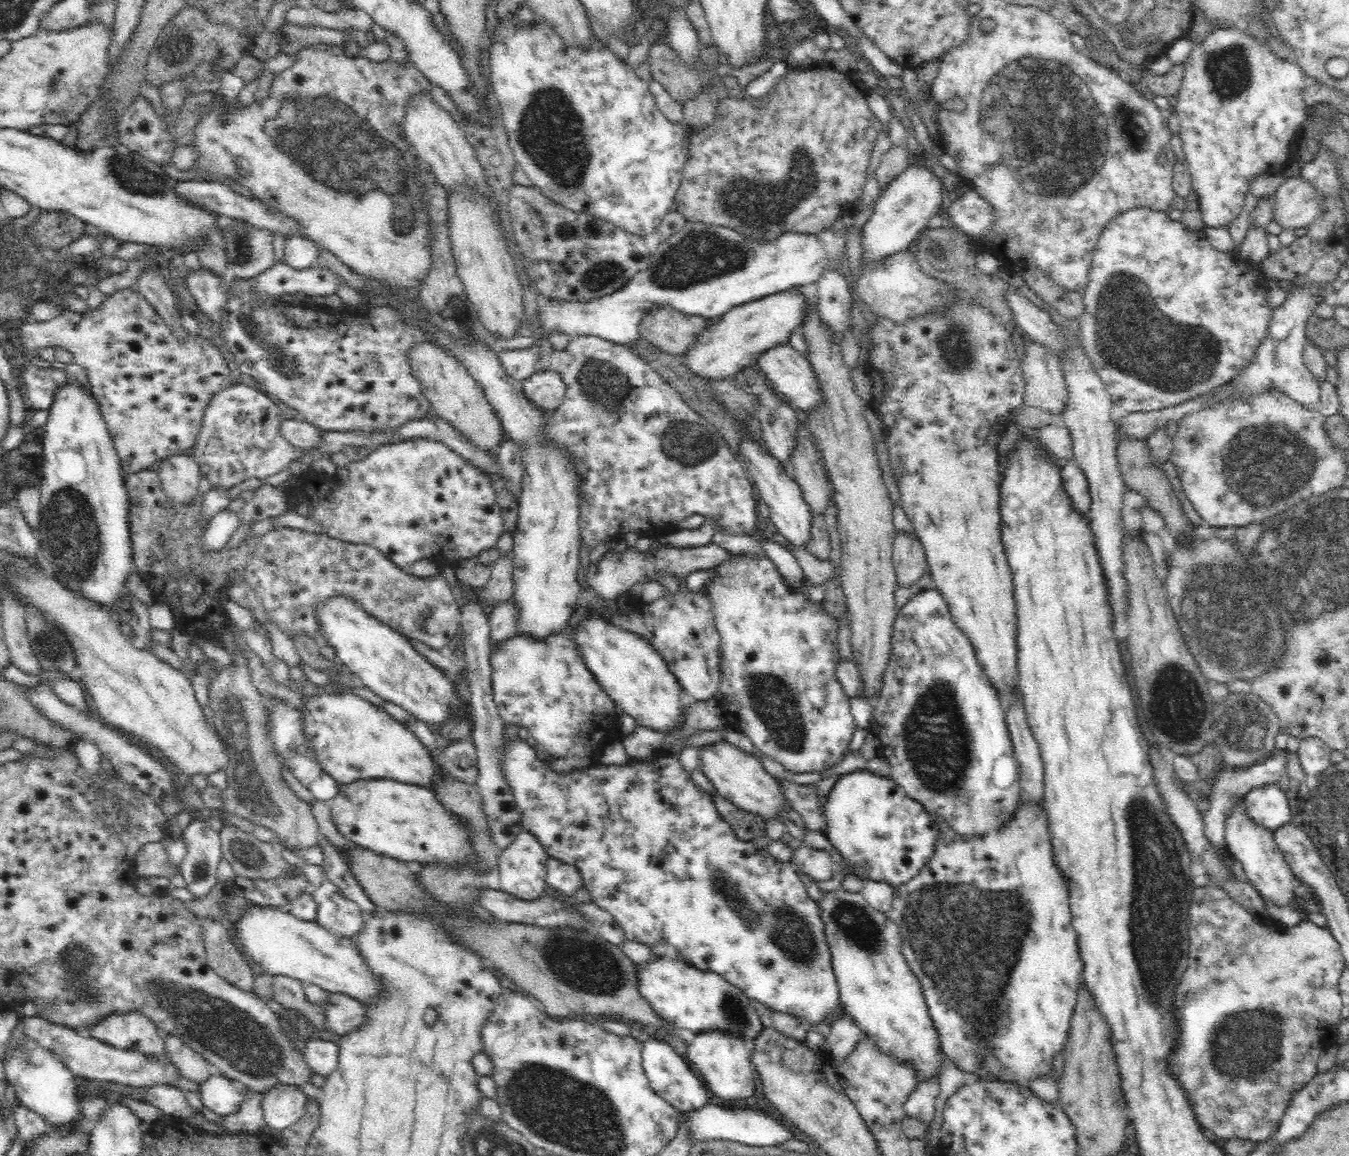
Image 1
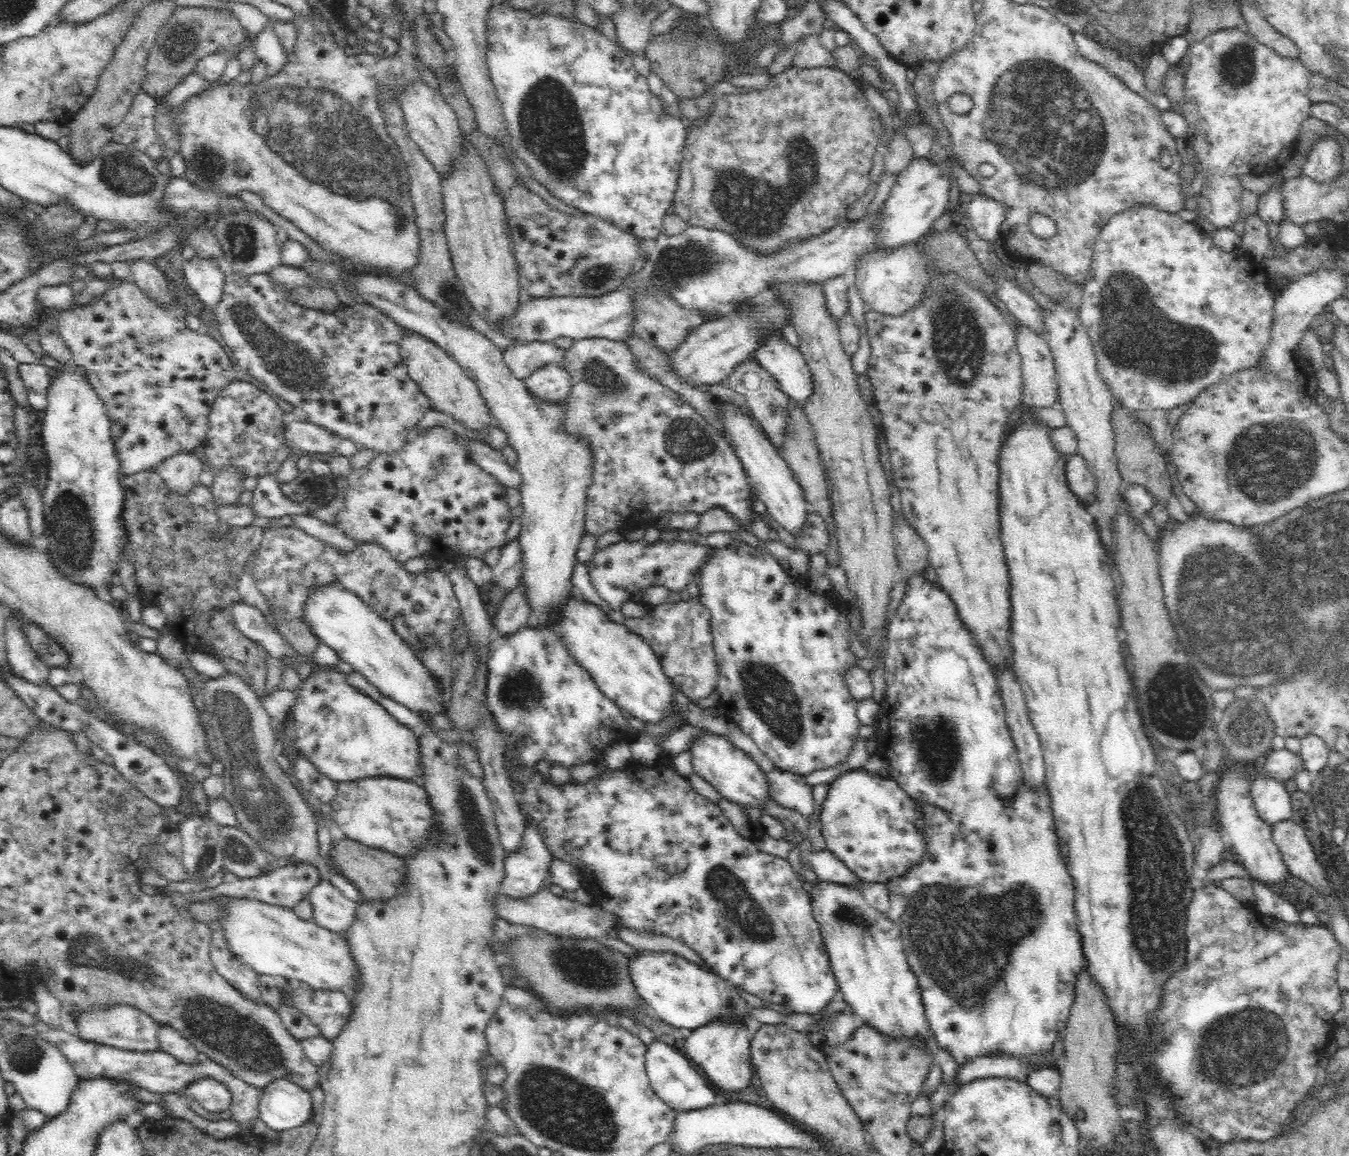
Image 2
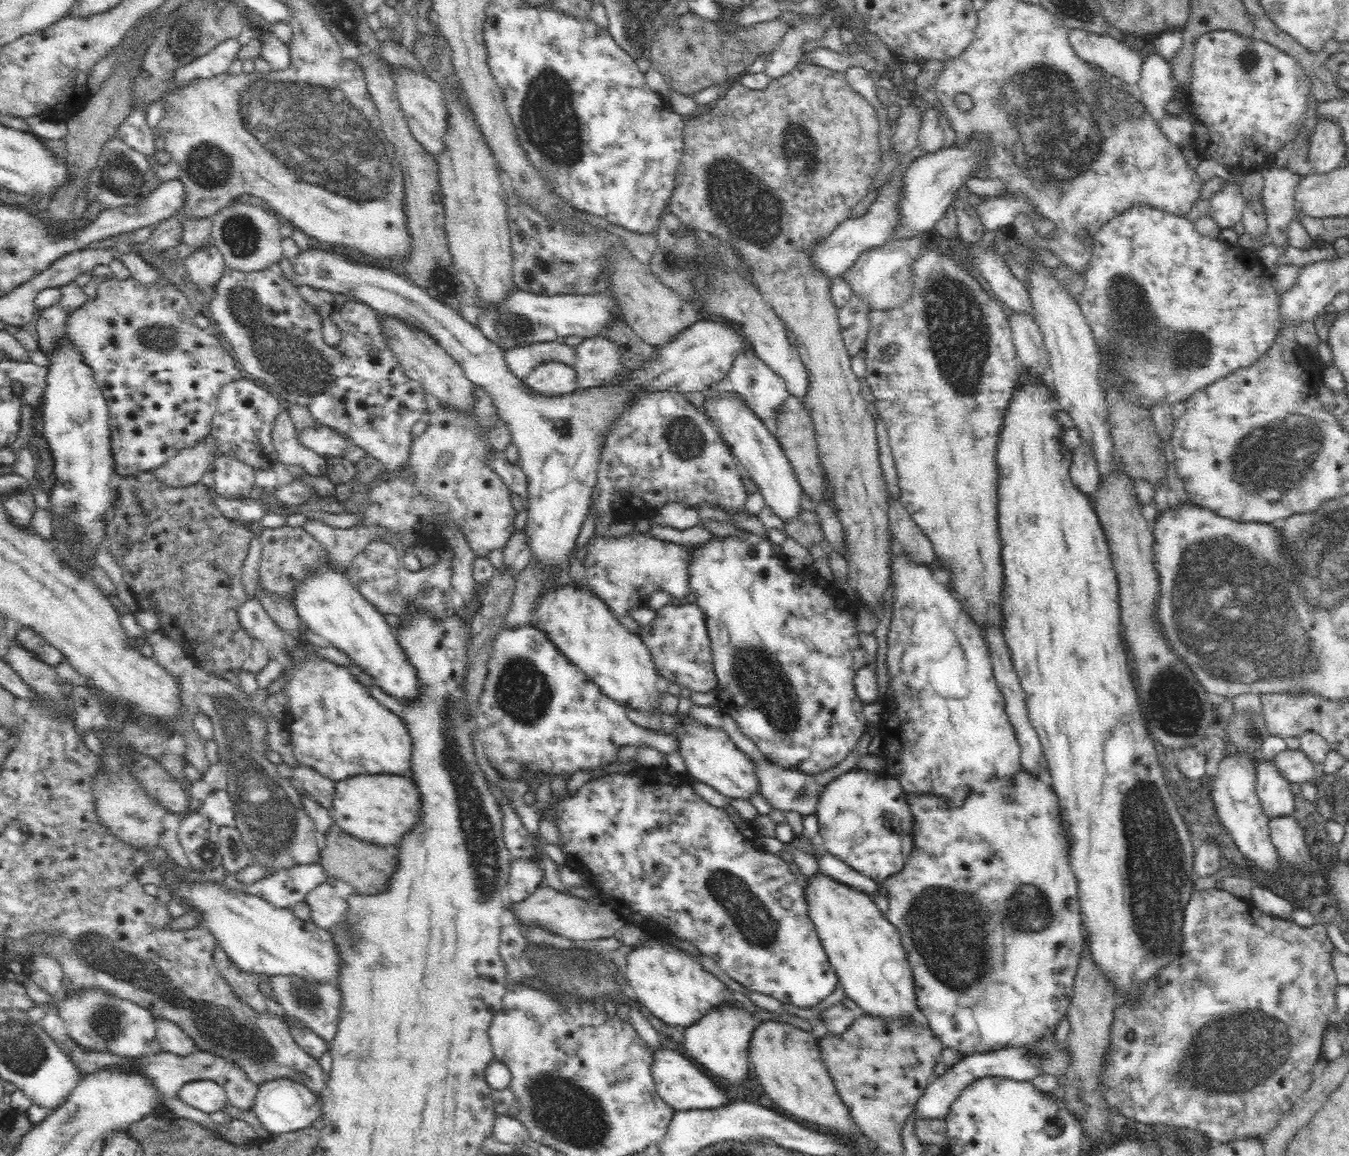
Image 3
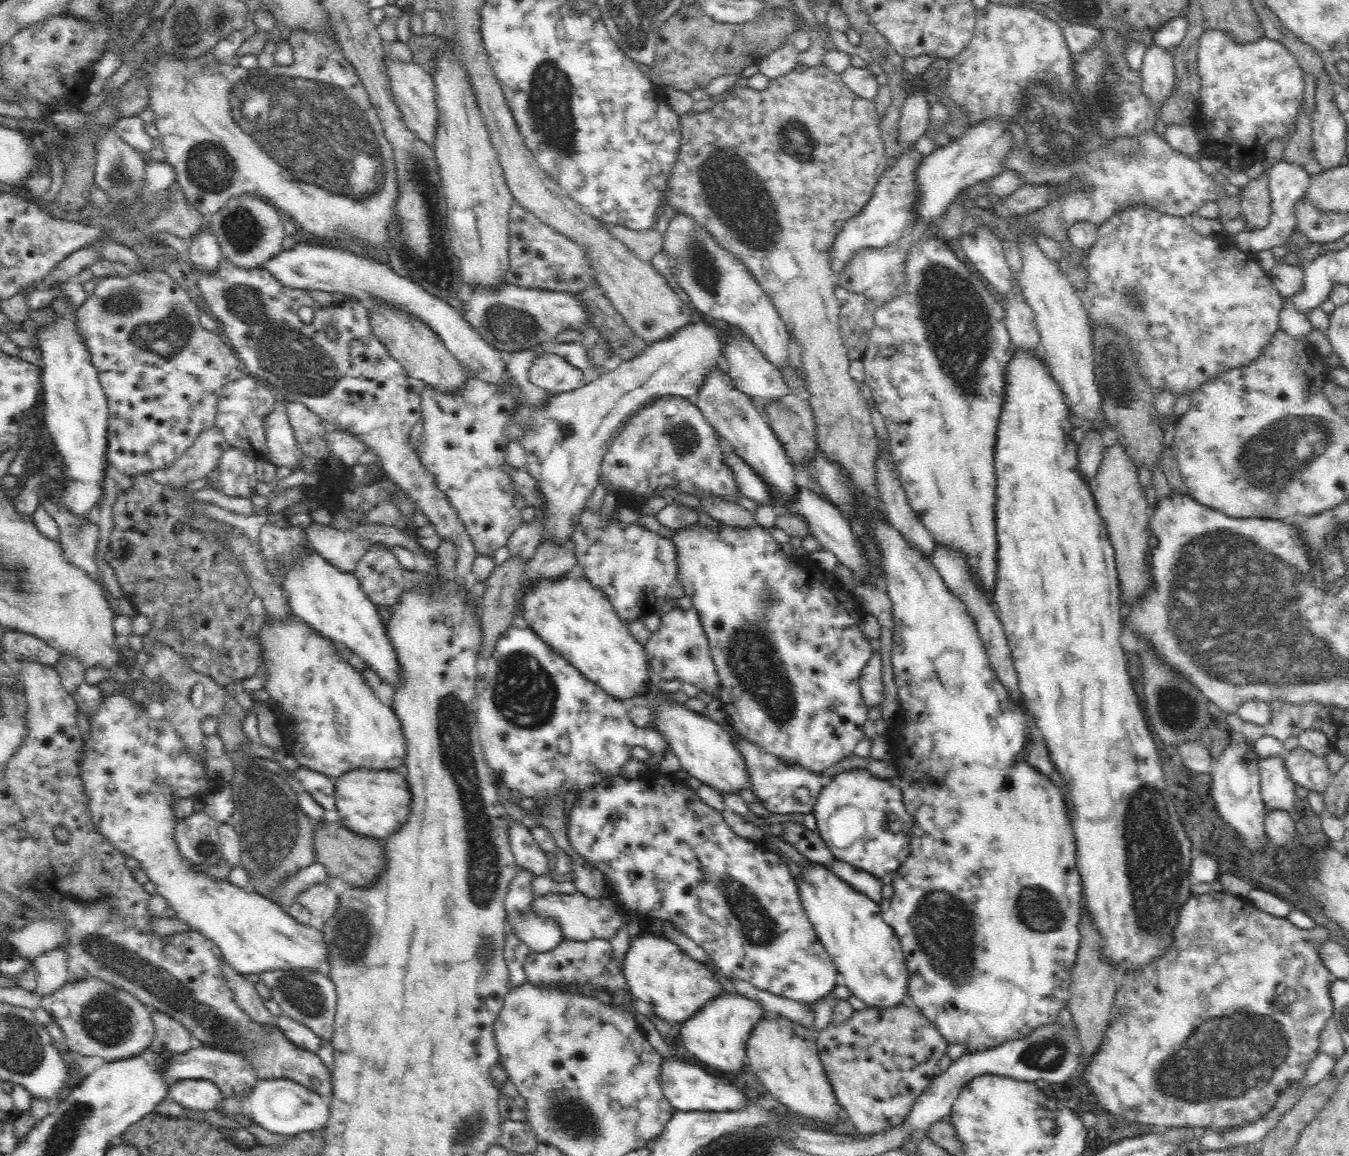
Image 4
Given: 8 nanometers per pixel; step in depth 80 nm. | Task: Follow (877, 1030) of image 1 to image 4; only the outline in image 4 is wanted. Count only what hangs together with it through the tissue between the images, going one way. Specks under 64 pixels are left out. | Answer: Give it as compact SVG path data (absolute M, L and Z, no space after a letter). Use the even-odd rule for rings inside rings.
M808 858L799 866L800 873L794 877L798 900L824 949L834 959L842 982L868 1006L900 1003L907 992L906 961L898 937L882 919L878 904L846 882L833 867Z

